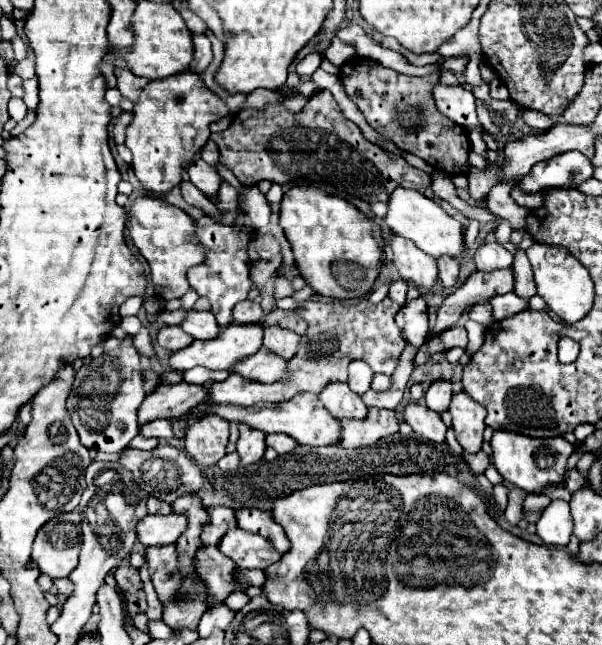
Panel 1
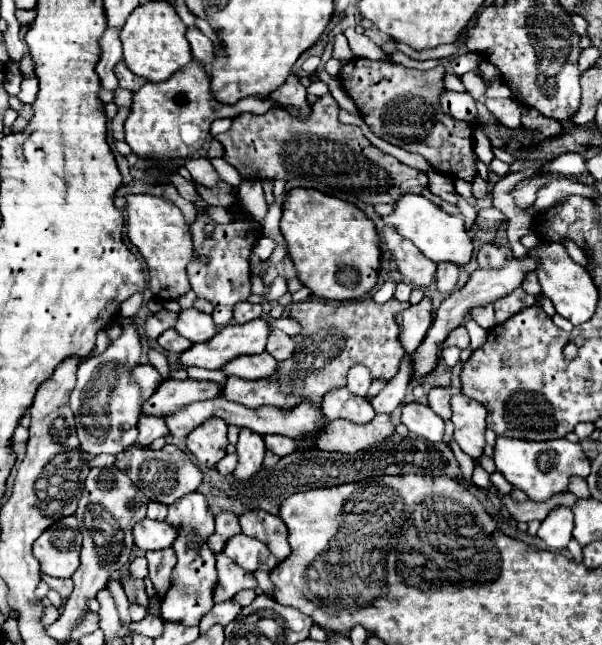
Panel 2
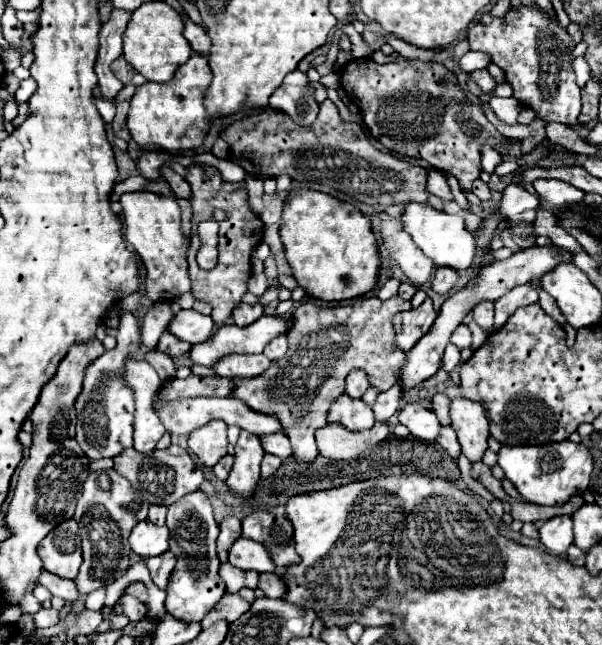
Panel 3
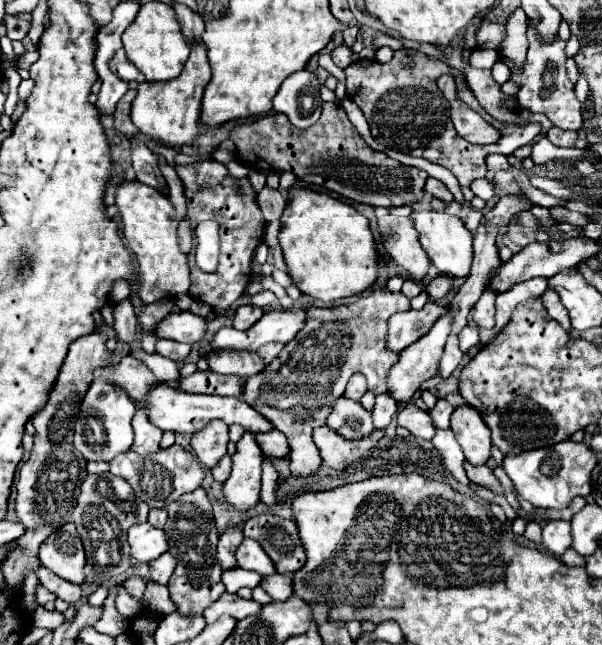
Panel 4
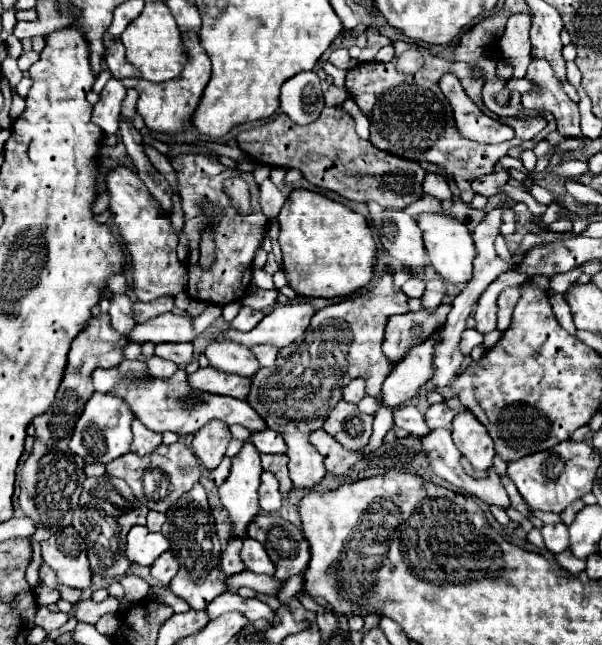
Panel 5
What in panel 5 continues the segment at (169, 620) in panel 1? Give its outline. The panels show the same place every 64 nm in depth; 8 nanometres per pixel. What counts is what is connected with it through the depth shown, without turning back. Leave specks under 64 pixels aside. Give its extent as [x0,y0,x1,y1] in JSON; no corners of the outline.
[162,484,224,610]

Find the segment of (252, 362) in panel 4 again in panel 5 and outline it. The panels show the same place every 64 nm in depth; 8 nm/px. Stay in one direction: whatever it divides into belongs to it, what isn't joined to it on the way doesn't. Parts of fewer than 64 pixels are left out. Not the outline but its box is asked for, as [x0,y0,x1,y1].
[204,340,260,378]

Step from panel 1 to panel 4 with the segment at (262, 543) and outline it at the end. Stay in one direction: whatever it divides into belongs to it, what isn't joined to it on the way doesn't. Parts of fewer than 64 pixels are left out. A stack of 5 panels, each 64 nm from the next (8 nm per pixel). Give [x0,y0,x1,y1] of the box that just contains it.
[236,538,276,576]

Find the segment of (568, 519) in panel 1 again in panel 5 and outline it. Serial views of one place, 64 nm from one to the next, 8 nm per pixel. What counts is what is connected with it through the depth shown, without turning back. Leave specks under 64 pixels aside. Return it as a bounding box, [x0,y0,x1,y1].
[542,522,570,554]

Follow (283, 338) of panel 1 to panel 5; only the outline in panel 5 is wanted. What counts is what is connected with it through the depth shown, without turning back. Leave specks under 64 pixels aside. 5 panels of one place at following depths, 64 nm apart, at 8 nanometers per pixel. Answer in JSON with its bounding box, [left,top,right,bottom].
[252,344,278,366]

